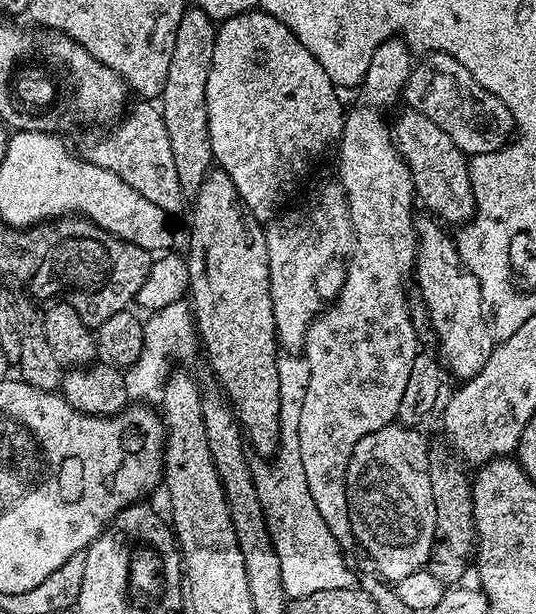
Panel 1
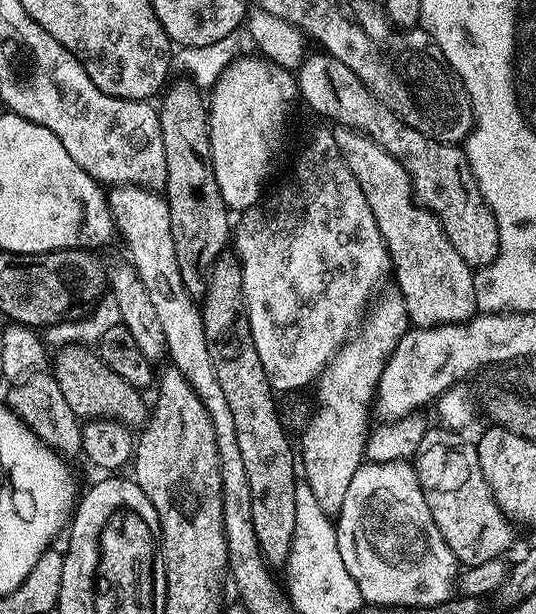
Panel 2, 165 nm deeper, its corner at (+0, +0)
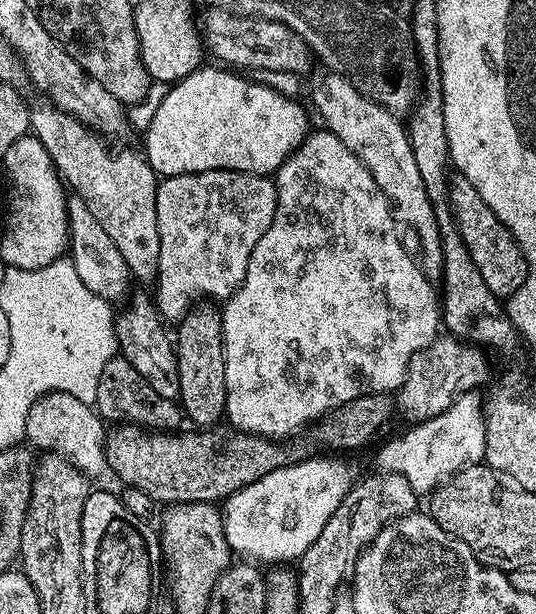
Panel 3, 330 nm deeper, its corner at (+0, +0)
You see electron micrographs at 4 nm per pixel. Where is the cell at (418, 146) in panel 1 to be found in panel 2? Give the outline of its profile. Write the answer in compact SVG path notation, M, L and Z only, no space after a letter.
M342 62L332 64L326 76L332 76L332 88L336 88L336 108L332 108L336 118L344 116L343 127L357 129L372 137L407 168L417 199L436 213L454 250L462 254L473 270L486 269L496 263L501 252L498 222L474 178L467 151L455 144L438 142L403 124L388 105L378 102L368 93L360 79L348 66L342 66Z

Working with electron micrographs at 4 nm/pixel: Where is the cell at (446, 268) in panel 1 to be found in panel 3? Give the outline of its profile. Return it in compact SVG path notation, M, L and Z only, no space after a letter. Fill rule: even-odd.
M328 74L328 77L312 92L312 104L324 119L323 127L333 132L370 170L374 182L386 194L395 213L412 224L419 235L420 256L418 263L424 277L433 282L441 279L444 271L444 254L440 241L440 227L434 214L434 206L426 194L422 174L418 174L418 162L414 162L414 150L408 140L405 125L380 104L366 98L346 77ZM401 124L401 125L400 125Z

